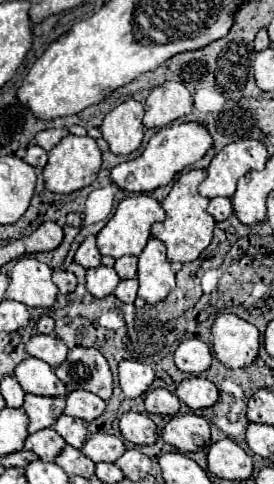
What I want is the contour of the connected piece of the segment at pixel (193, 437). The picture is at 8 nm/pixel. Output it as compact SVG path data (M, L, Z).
M194 413L174 415L162 429L162 439L184 453L190 453L210 443L210 427L204 417Z

